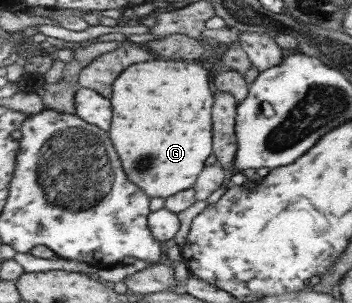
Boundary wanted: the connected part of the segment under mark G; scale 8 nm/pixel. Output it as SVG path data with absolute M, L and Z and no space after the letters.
M157 58L131 65L121 73L113 90L113 130L111 138L121 154L121 164L129 180L140 186L150 198L166 200L175 193L193 187L200 177L207 158L214 154L213 102L215 93L209 86L209 70L195 61Z

